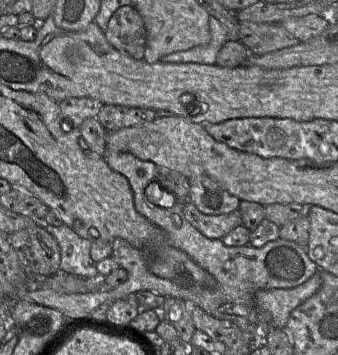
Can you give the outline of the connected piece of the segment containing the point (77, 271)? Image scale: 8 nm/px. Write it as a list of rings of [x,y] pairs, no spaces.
[[[44,223],[44,228],[54,236],[60,247],[60,271],[80,277],[100,278],[99,272],[96,268],[96,262],[94,262],[90,255],[91,241],[79,236],[73,229],[64,223],[60,226]]]

